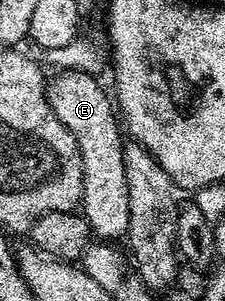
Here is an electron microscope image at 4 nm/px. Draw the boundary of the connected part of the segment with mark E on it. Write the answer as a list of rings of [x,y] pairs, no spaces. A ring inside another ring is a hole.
[[[61,71],[56,75],[58,77],[54,81],[52,78],[47,85],[49,102],[55,111],[55,115],[59,115],[59,123],[63,123],[63,127],[67,127],[67,131],[71,131],[71,135],[75,135],[75,143],[79,143],[79,155],[83,159],[83,195],[81,196],[83,215],[89,220],[90,230],[96,236],[97,233],[101,236],[98,238],[124,238],[129,231],[129,192],[127,191],[127,175],[125,174],[125,160],[123,159],[123,151],[125,150],[123,129],[119,124],[114,102],[111,100],[110,94],[108,97],[101,90],[101,85],[96,81],[96,76],[72,71]]]

